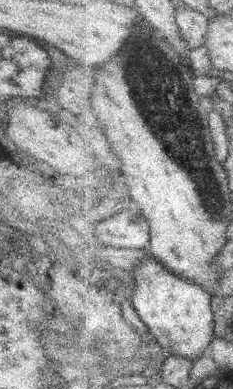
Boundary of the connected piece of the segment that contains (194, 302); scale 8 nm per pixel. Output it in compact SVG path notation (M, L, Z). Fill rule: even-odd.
M152 255L143 260L132 275L135 284L132 293L129 294L130 299L136 314L156 342L161 347L168 348L171 354L193 361L208 352L217 335L212 309L213 294L200 283L195 283L181 274L175 274Z

